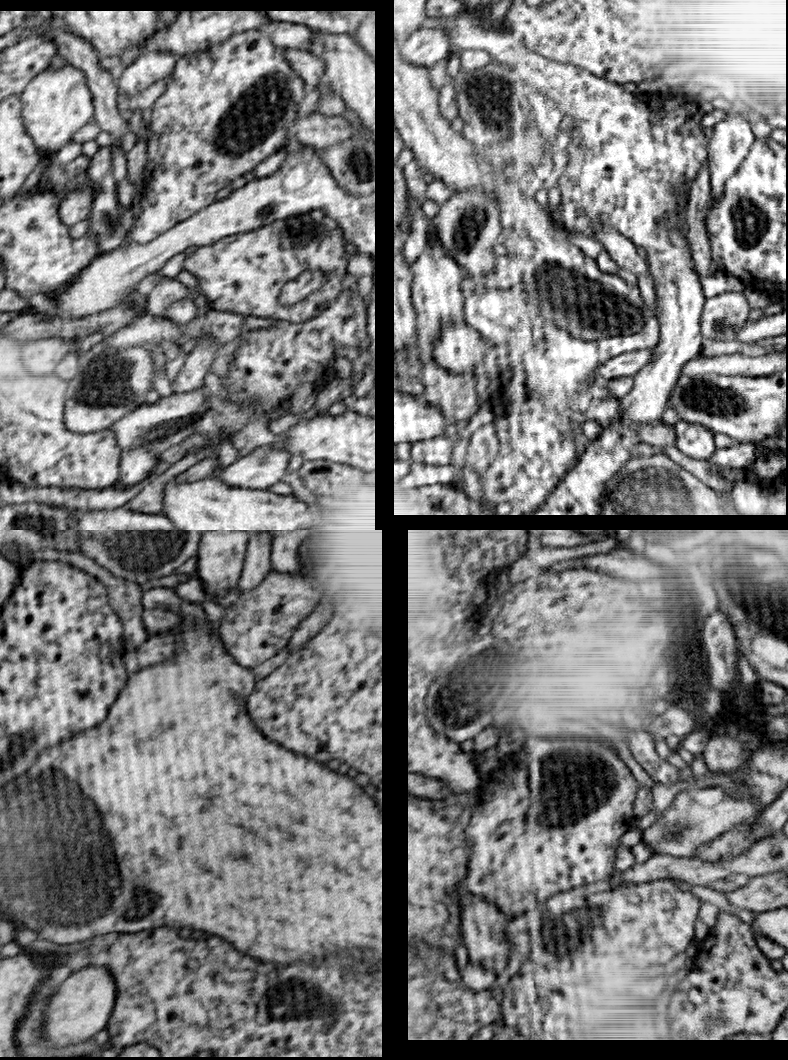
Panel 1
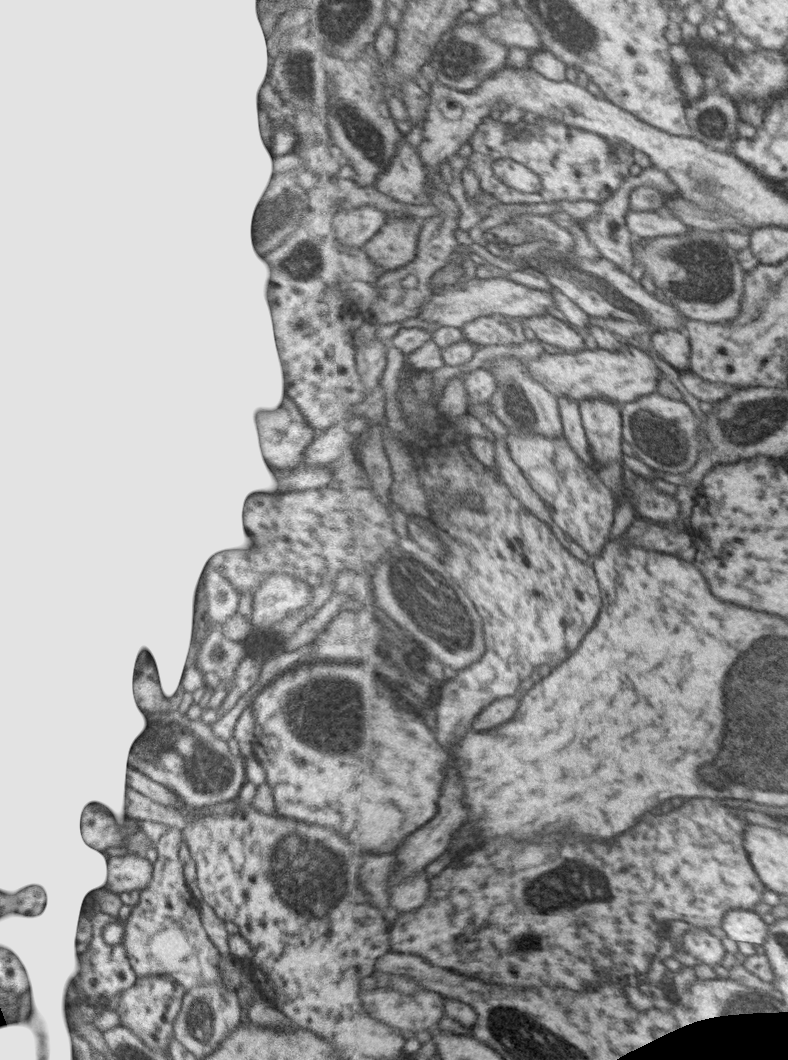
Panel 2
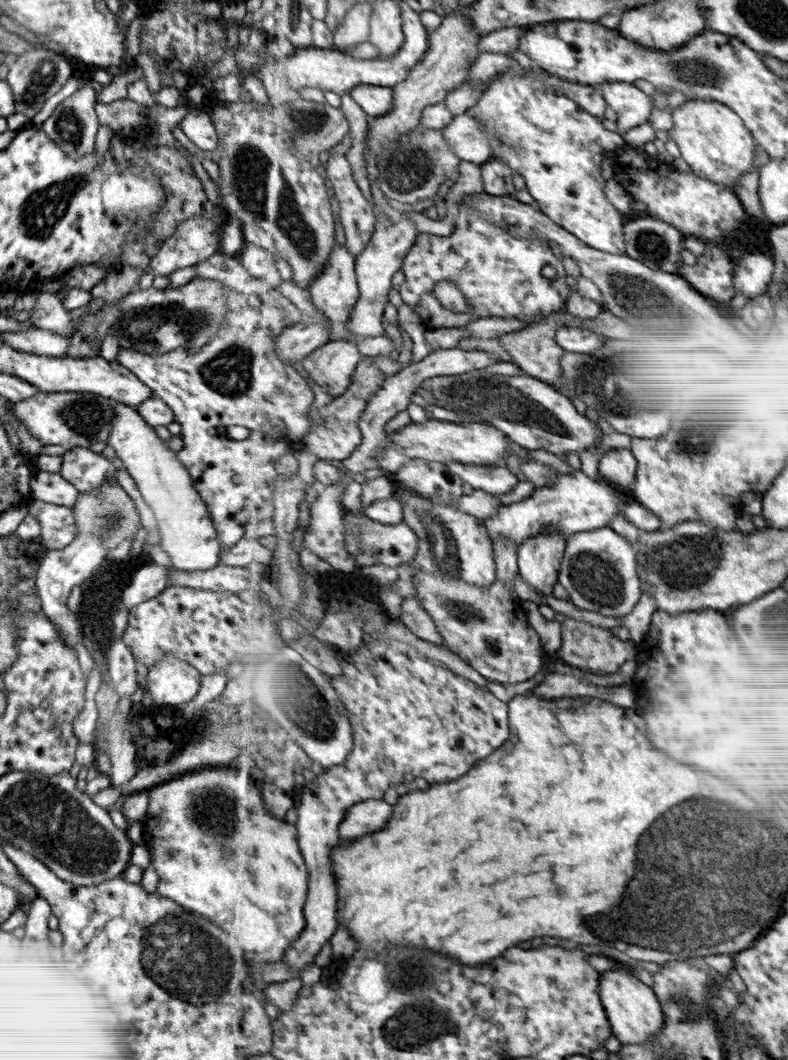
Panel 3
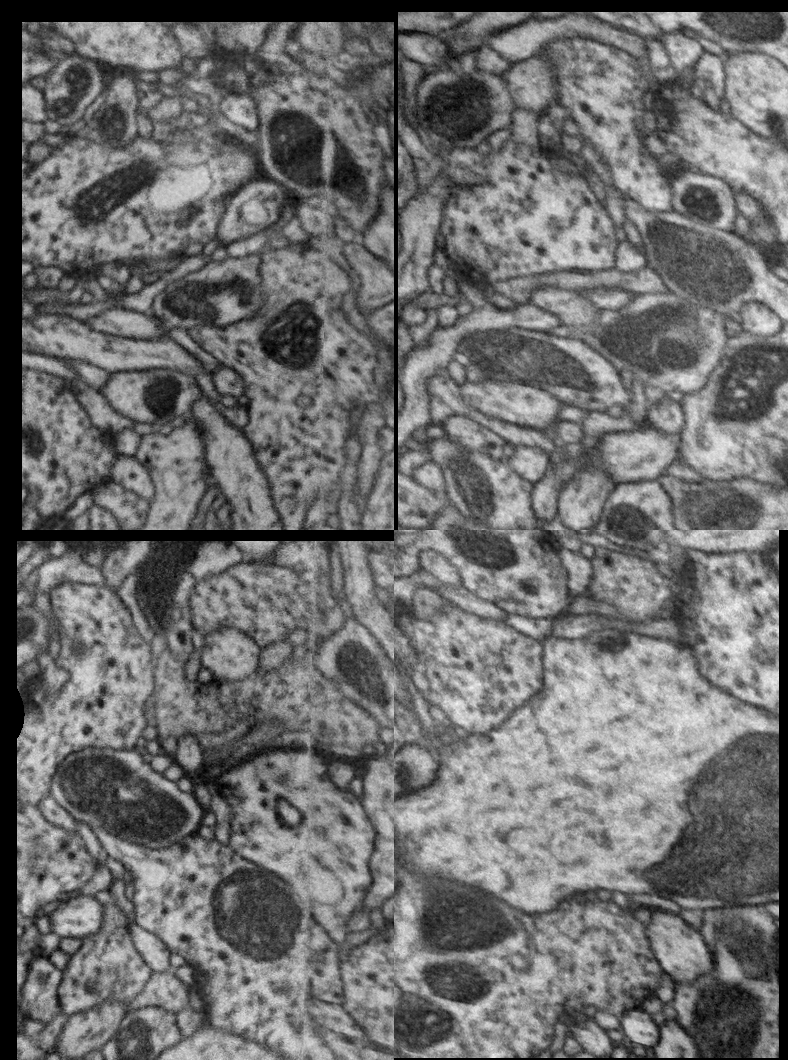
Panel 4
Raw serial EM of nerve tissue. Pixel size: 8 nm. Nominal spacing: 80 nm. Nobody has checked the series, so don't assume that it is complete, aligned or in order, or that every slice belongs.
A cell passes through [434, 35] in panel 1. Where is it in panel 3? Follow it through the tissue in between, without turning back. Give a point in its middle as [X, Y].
[374, 101]

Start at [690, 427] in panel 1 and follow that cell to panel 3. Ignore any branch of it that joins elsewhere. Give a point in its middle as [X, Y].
[81, 468]

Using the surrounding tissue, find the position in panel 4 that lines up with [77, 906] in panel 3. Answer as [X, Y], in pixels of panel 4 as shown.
[151, 869]

